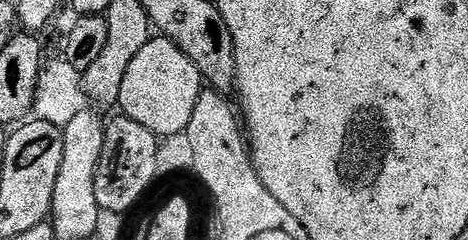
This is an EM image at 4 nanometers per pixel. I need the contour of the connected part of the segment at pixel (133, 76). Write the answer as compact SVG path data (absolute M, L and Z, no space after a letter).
M153 36L139 48L139 56L127 67L119 110L124 117L135 120L135 124L143 124L158 139L175 137L184 134L187 124L191 124L191 112L195 112L202 89L203 79L192 60L169 38Z

